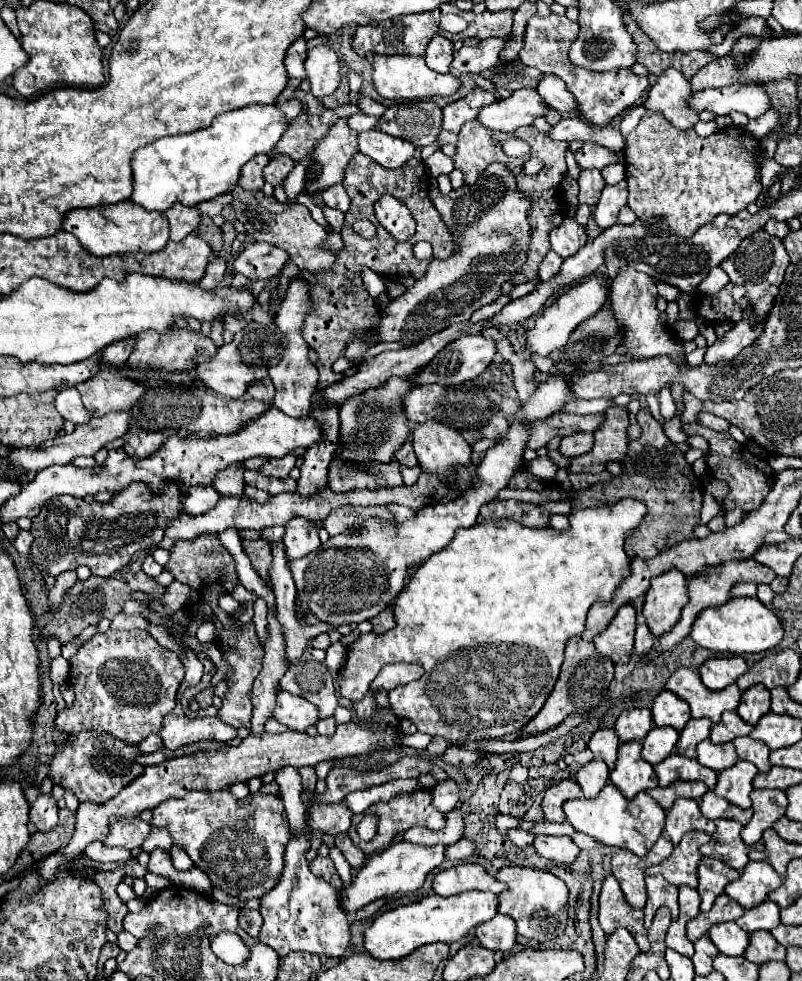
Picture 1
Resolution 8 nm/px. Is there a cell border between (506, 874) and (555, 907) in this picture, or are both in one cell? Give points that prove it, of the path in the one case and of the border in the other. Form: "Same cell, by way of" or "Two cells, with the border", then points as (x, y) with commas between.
Same cell, by way of (531, 890)

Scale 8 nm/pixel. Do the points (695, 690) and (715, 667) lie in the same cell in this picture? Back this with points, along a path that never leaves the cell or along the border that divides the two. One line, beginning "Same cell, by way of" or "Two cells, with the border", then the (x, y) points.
Two cells, with the border (699, 671), (700, 678), (702, 679), (704, 686), (706, 686), (708, 690), (723, 690), (724, 688), (730, 686), (730, 684), (736, 683)

